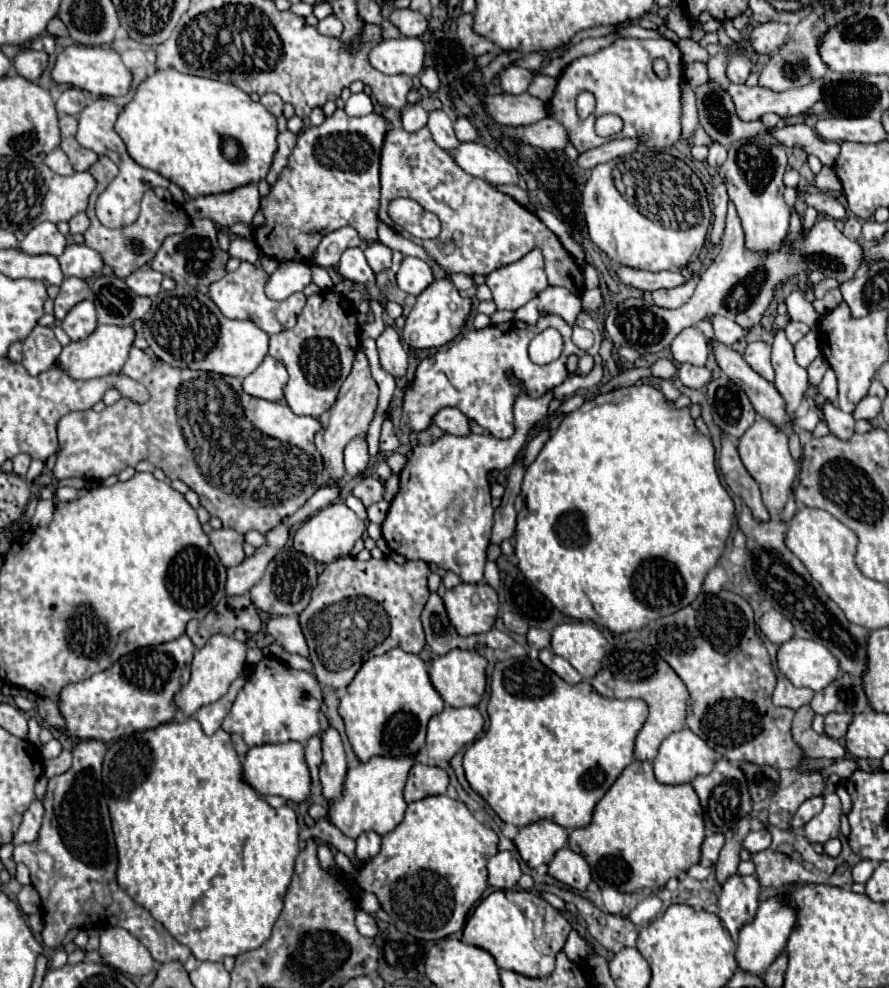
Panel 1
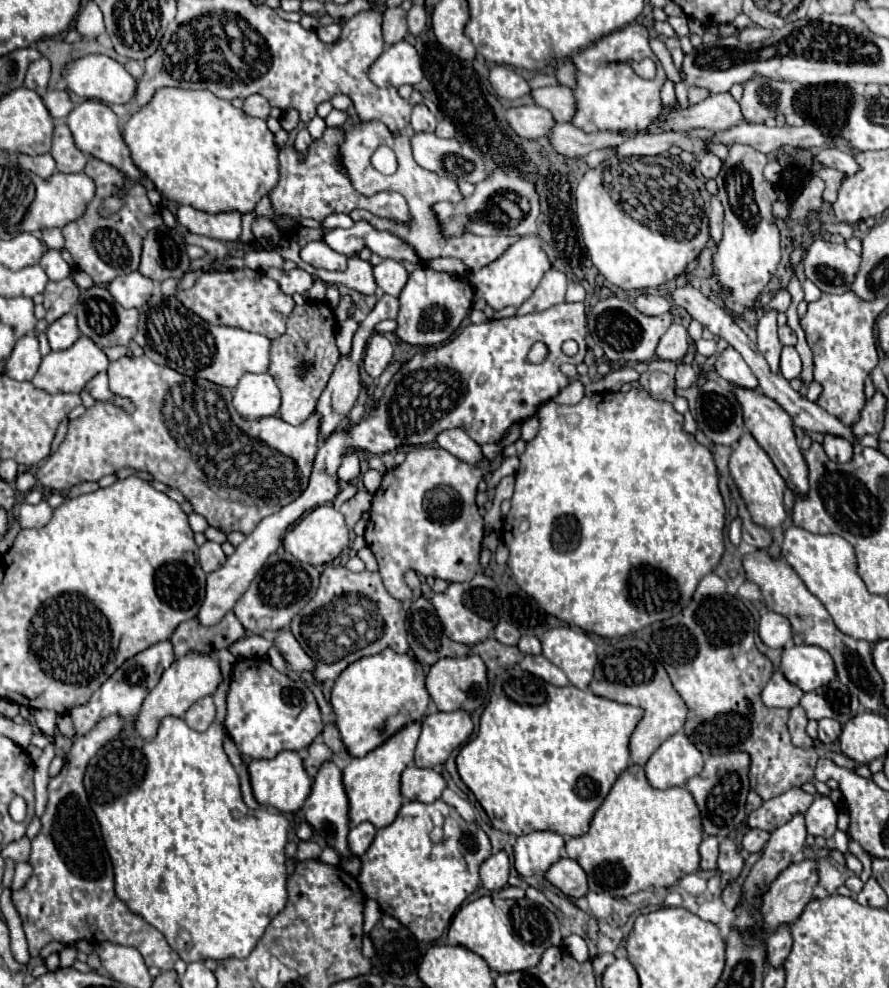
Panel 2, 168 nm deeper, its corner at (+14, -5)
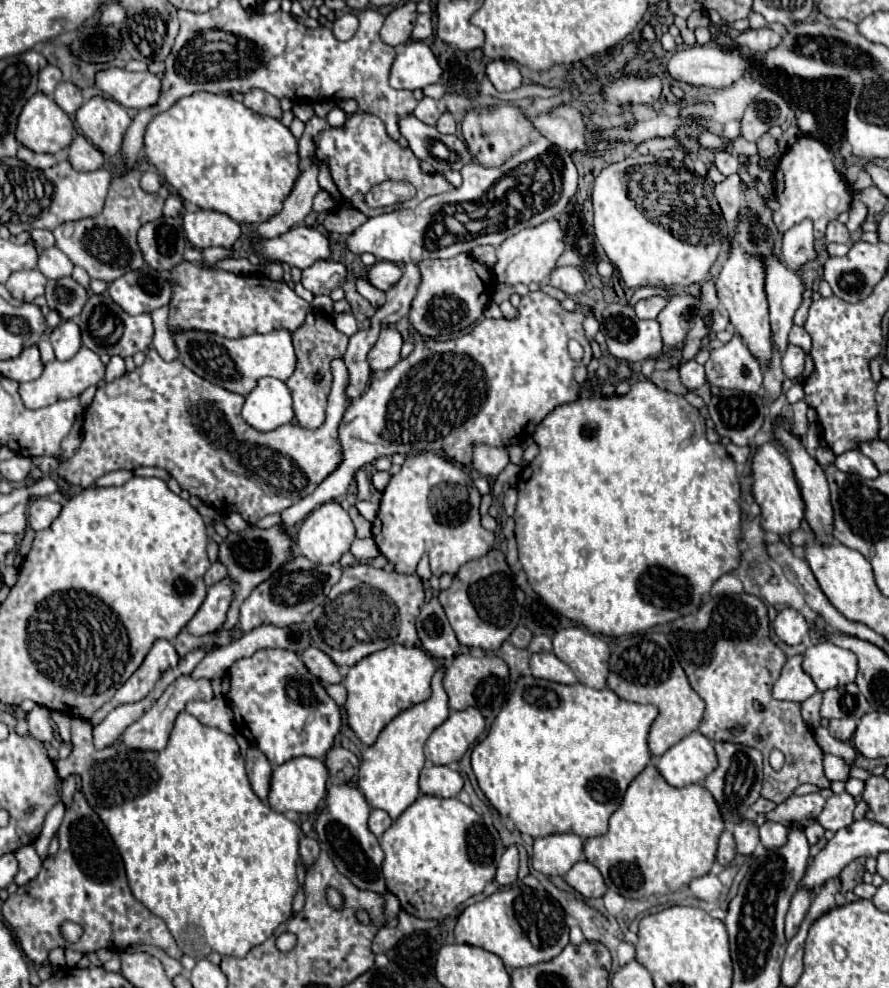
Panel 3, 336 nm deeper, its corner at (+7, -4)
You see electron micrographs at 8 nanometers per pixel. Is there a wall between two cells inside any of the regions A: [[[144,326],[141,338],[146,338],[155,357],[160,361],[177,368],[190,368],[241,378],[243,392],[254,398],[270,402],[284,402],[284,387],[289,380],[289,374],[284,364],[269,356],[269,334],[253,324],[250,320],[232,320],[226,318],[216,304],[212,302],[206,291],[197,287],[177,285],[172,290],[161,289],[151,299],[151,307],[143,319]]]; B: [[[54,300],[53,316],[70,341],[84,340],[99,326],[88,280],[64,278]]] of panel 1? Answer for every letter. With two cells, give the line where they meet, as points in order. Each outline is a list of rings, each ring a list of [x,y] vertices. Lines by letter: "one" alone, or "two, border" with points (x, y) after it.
A: two, border (268, 355), (256, 367), (242, 380)
B: two, border (90, 299), (87, 298), (79, 301), (58, 322)

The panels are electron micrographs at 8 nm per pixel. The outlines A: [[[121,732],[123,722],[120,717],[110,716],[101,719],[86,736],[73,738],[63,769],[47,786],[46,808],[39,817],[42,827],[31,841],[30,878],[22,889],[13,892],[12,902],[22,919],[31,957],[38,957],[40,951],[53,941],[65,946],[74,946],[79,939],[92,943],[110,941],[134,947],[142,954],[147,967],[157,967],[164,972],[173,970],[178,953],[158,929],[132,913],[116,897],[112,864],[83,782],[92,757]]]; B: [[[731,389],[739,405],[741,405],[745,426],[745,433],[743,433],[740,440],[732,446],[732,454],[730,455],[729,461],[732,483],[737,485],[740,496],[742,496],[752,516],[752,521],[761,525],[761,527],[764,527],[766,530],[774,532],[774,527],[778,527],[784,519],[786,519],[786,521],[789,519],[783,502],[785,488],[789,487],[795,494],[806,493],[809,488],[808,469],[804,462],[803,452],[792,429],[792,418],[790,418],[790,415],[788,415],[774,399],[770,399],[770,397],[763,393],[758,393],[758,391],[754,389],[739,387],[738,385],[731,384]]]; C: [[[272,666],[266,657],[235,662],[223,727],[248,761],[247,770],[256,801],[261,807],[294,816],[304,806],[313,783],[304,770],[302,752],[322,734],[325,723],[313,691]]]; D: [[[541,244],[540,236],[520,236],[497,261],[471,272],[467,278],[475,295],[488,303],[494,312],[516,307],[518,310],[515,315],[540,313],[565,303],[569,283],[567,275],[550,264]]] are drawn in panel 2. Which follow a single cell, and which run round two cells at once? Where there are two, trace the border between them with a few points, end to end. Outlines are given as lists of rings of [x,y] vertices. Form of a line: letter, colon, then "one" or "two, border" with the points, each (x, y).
A: one
B: two, border (745, 430), (751, 434), (769, 457), (787, 486)
C: two, border (301, 753), (285, 749), (280, 750), (270, 758), (252, 758), (248, 761)
D: two, border (553, 266), (541, 277), (530, 295), (516, 307)

